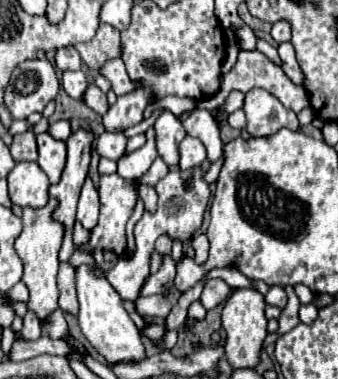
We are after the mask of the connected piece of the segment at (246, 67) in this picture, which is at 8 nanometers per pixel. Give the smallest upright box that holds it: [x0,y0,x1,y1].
[198,51,310,113]

